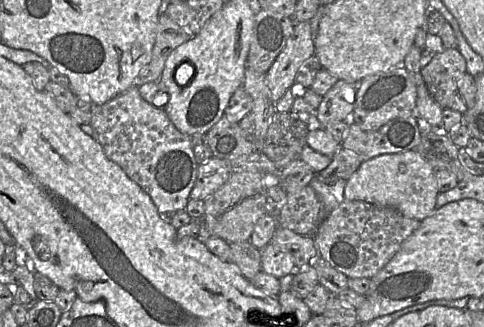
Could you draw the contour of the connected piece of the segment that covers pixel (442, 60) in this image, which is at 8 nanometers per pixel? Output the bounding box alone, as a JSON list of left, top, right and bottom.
[421,48,466,109]

